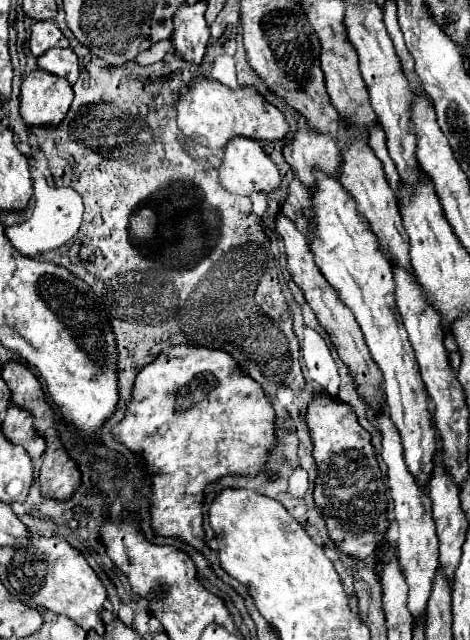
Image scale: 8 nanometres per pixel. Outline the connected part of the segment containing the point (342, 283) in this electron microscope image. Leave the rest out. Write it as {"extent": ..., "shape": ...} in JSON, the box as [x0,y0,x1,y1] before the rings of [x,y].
{"extent":[310,173,438,487],"shape":[[[318,173],[316,191],[312,195],[312,207],[314,237],[310,251],[314,253],[314,261],[320,267],[326,281],[336,289],[340,301],[344,301],[344,305],[354,313],[356,323],[364,333],[370,355],[384,375],[388,415],[402,437],[404,461],[410,473],[416,477],[416,481],[422,487],[426,487],[434,471],[434,457],[438,453],[438,433],[428,411],[428,393],[420,379],[420,369],[394,301],[392,265],[380,251],[376,235],[370,233],[368,223],[358,215],[356,201],[352,201],[352,195],[340,185],[338,179]]]}

